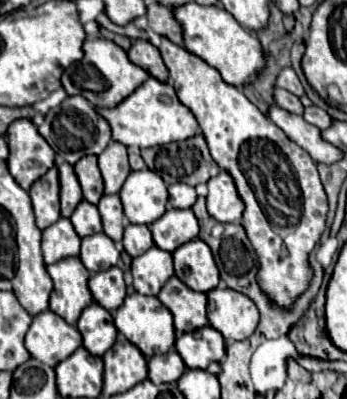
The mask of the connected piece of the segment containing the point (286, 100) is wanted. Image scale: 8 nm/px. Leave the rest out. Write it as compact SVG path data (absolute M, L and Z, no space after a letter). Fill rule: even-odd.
M279 87L273 89L273 103L277 107L285 109L285 111L291 111L291 113L297 113L297 115L303 113L303 105L299 103L299 99L293 93L285 91L285 89L279 89Z

